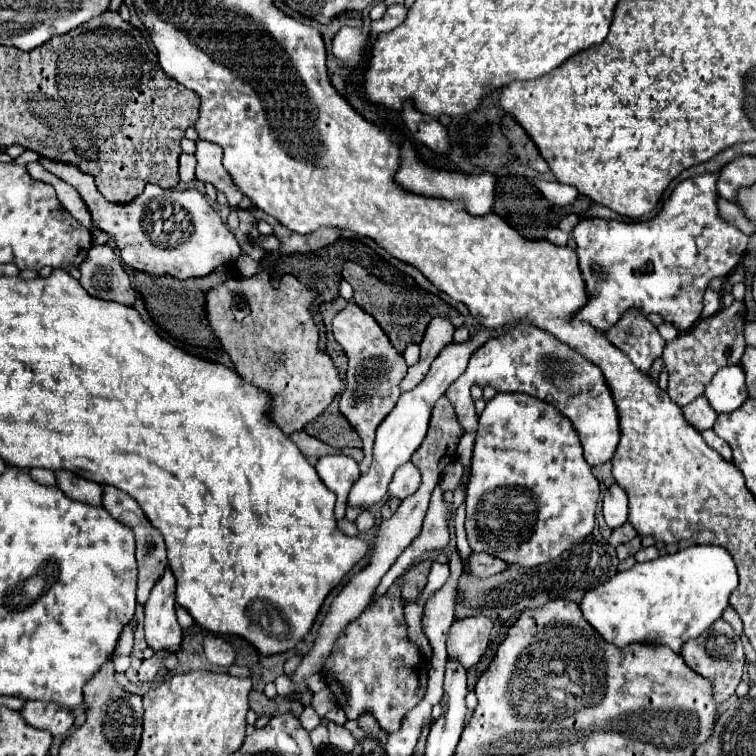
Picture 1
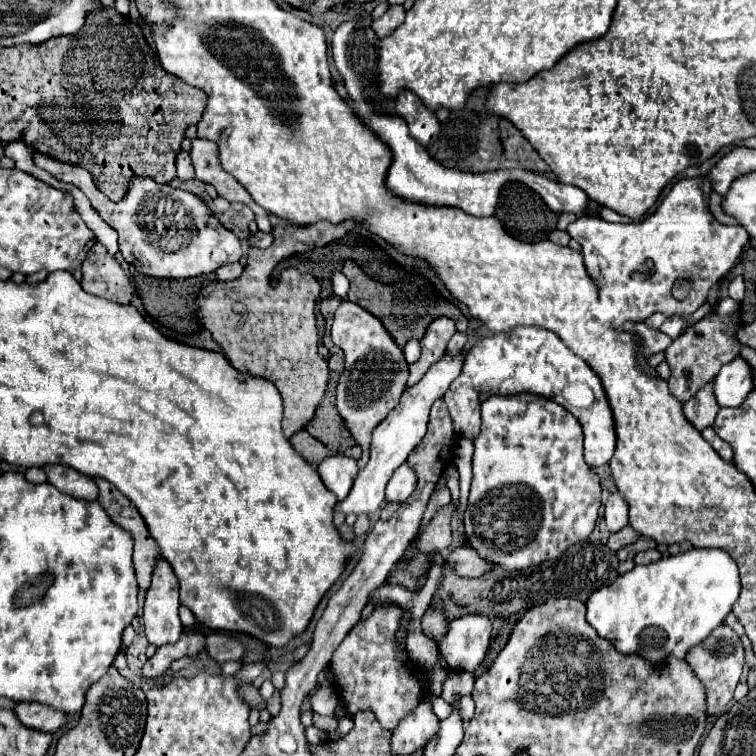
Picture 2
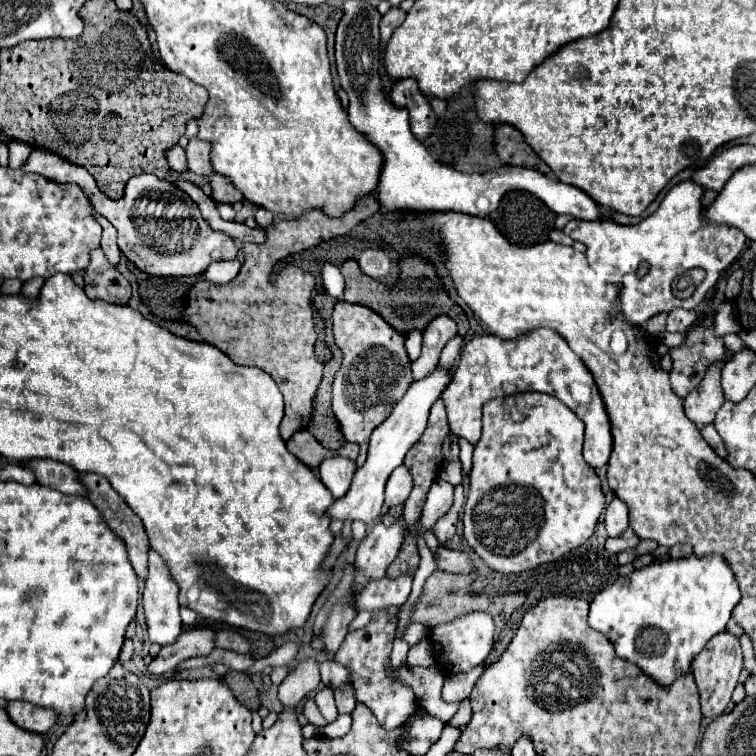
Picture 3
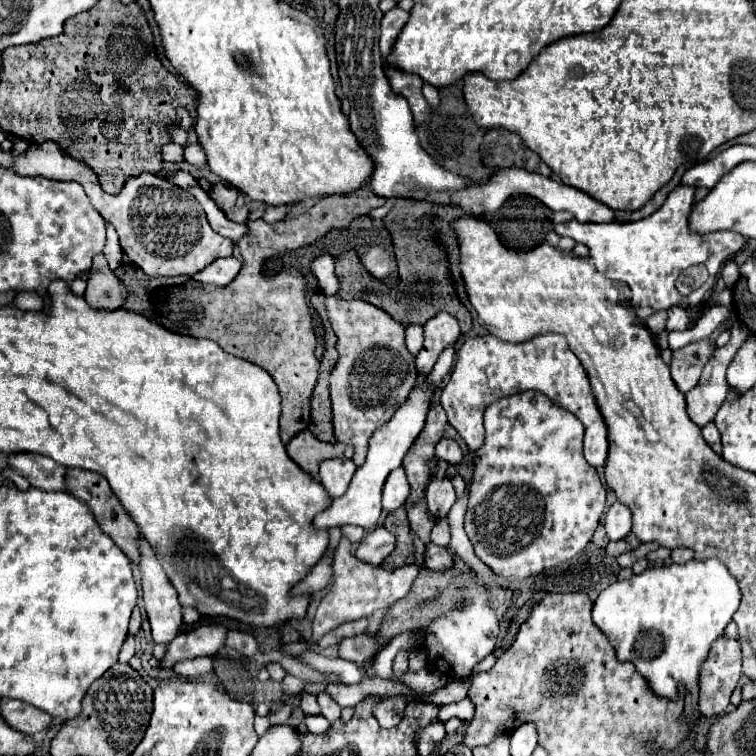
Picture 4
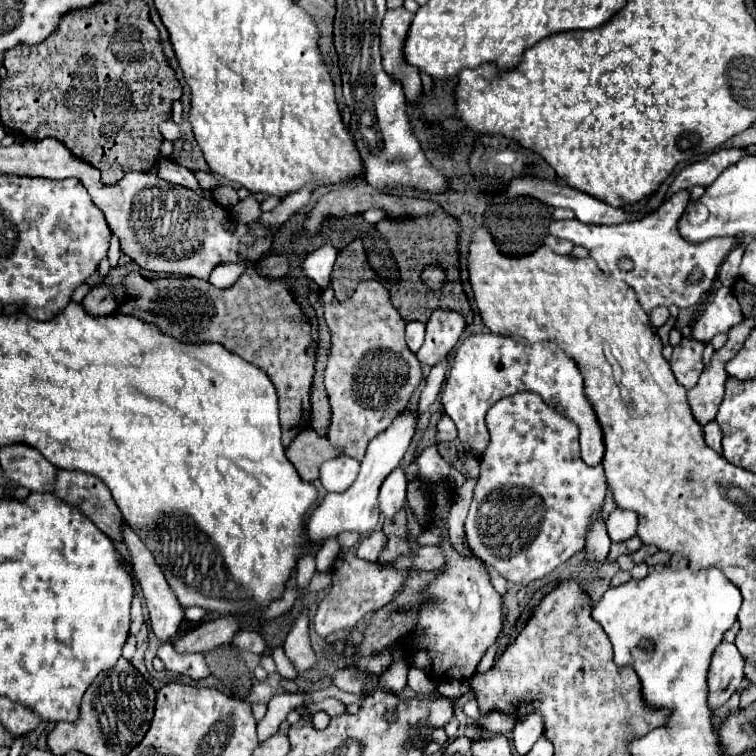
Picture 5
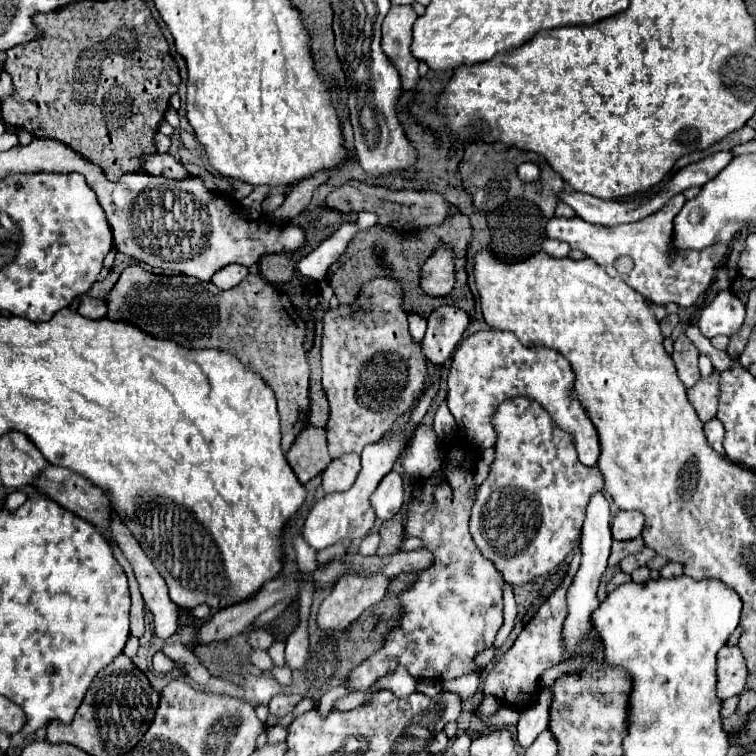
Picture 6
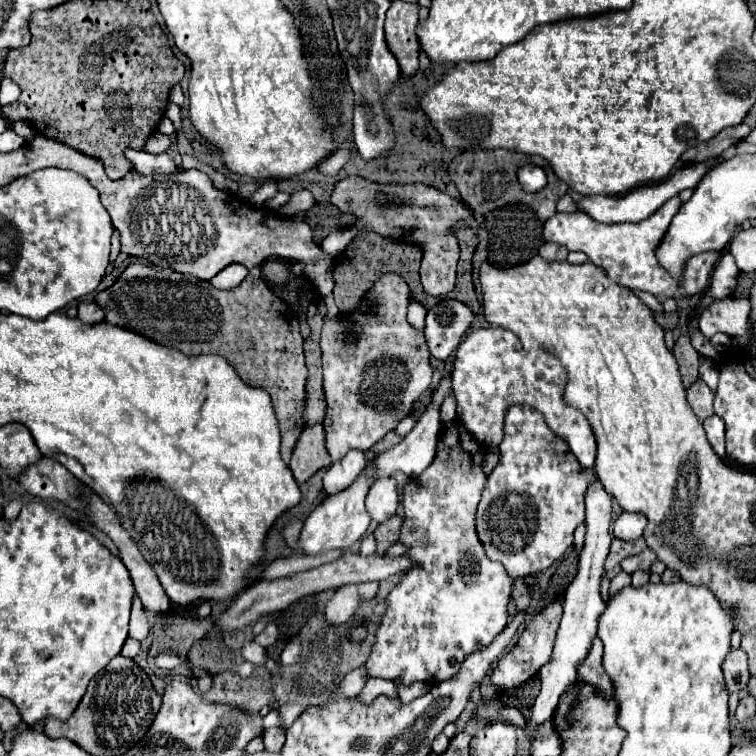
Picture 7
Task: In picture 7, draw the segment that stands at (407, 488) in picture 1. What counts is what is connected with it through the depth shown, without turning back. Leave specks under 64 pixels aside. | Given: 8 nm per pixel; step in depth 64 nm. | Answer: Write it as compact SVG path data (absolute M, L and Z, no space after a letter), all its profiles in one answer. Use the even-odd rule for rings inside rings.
M394 478L378 480L368 496L366 496L366 510L374 522L384 522L396 514L398 508L398 486Z

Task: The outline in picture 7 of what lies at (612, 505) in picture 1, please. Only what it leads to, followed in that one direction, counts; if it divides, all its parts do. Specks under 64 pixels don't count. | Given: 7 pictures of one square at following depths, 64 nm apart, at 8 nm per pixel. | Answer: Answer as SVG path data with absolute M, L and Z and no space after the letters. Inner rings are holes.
M622 512L614 522L614 536L620 540L638 540L646 528L646 516L634 512Z

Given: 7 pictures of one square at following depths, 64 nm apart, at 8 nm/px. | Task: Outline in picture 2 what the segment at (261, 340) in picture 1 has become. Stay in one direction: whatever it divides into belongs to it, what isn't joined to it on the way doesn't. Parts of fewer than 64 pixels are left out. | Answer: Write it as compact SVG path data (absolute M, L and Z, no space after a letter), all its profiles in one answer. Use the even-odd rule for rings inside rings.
M326 220L312 224L312 228L298 228L300 232L272 232L276 252L260 250L262 254L248 254L248 272L244 266L240 278L208 284L196 296L196 316L218 346L224 348L230 364L240 372L264 376L280 390L284 400L282 432L286 438L302 430L312 420L324 398L328 382L328 364L318 356L318 332L314 318L320 284L312 274L282 272L278 284L270 286L268 274L264 274L262 268L256 268L256 264L276 266L282 258L296 254L296 248L308 248L308 244L316 244L316 248L320 248L332 242L332 224ZM234 304L242 304L244 312L236 312Z

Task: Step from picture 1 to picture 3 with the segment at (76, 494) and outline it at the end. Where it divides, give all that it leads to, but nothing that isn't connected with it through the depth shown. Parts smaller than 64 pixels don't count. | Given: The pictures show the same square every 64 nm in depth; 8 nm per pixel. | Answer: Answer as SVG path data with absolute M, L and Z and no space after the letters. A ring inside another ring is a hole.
M30 460L28 464L20 464L36 476L36 482L46 488L54 488L62 494L84 494L84 486L78 482L78 472L68 464L60 464L54 460Z

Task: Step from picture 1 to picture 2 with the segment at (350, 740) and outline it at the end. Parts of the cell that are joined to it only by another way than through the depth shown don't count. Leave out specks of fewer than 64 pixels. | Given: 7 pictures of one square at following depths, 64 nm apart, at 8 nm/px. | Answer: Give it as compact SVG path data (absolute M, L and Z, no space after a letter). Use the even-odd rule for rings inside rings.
M312 714L312 720L314 720L314 726L320 728L320 730L326 730L330 732L330 740L338 740L338 732L336 732L336 718L330 718L330 716L320 716L320 714Z

